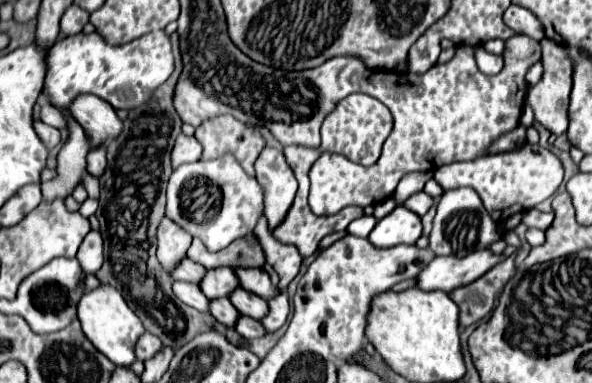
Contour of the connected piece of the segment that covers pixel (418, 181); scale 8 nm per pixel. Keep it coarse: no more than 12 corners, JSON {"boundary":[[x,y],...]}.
{"boundary":[[432,173],[404,175],[394,191],[398,205],[424,191]]}

